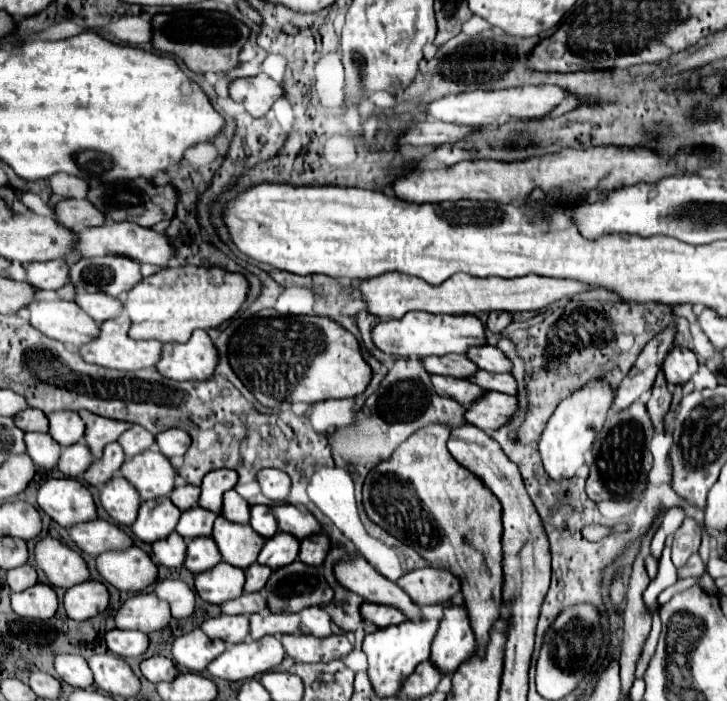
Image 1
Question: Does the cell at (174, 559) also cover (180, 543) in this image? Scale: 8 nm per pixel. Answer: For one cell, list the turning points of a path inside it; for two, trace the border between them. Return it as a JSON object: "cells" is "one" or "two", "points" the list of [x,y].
{"cells":"one","points":[[176,558]]}

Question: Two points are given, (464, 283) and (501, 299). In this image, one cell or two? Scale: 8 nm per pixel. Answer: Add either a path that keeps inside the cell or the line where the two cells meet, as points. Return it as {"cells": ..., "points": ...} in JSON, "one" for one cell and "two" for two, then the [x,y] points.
{"cells":"one","points":[[481,299]]}

